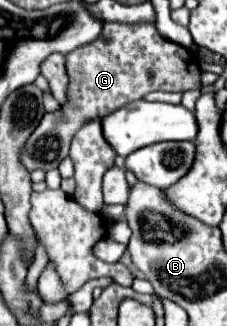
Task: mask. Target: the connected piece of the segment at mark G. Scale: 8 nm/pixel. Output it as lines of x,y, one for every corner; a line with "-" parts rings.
105,23
101,37
67,55
67,73
69,103
61,105
57,113
45,113
21,149
21,165
29,173
35,169
55,169
69,155
71,139
87,119
105,117
151,91
189,91
201,87
197,57
189,49
161,37
155,25

